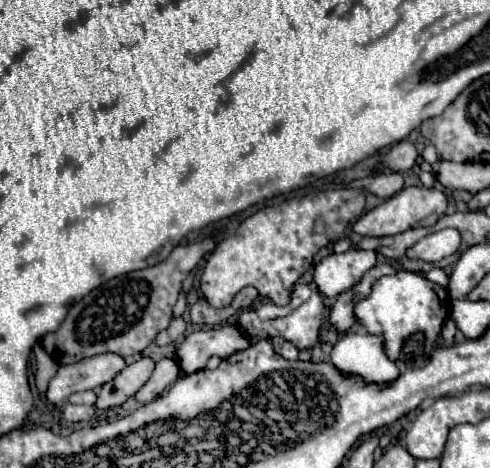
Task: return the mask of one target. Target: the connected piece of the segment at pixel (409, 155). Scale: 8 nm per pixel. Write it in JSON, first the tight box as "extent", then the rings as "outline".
{"extent":[381,141,419,173],"outline":[[[401,141],[401,143],[393,145],[391,151],[381,159],[381,165],[391,169],[391,171],[403,173],[403,171],[409,171],[415,165],[417,155],[419,153],[417,153],[417,149],[411,141]]]}

